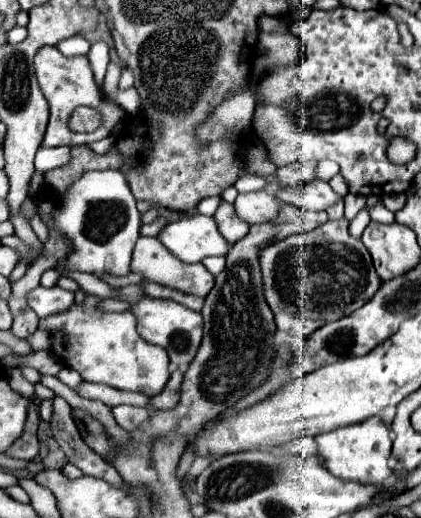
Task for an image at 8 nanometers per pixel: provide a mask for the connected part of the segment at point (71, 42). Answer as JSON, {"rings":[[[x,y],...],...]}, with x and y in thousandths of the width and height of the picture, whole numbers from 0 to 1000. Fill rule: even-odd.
{"rings":[[[176,68],[176,71],[162,71],[152,79],[143,79],[138,87],[143,102],[147,106],[162,106],[162,110],[181,110],[181,106],[204,106],[214,98],[214,83],[190,71],[190,68]]]}

